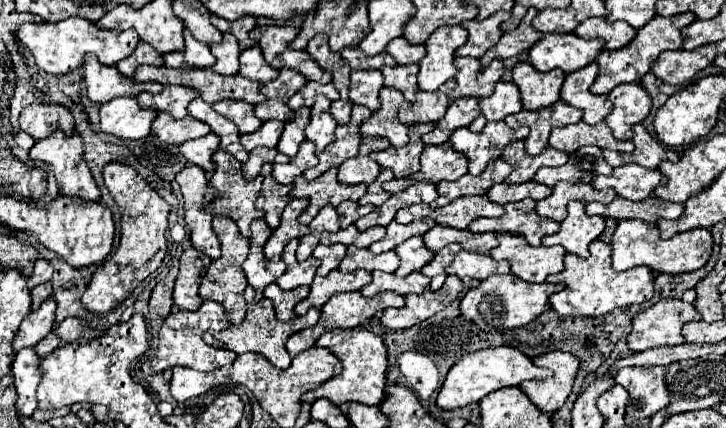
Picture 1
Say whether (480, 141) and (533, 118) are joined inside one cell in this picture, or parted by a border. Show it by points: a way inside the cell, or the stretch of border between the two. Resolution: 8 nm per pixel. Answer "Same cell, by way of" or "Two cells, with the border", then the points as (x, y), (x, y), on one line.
Two cells, with the border (504, 121), (510, 128), (513, 129), (518, 129), (520, 126), (523, 125), (529, 126), (530, 133), (529, 136), (525, 139), (525, 141)

